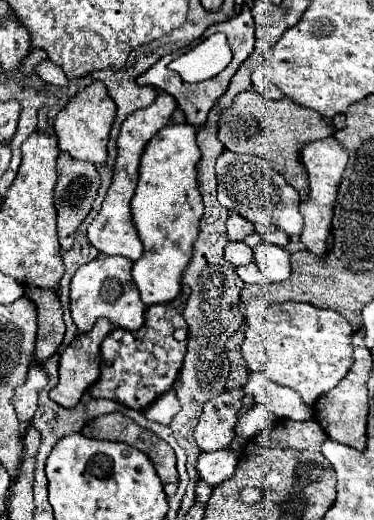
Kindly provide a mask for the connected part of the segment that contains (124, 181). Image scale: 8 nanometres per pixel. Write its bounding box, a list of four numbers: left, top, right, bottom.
[88,92,176,260]

